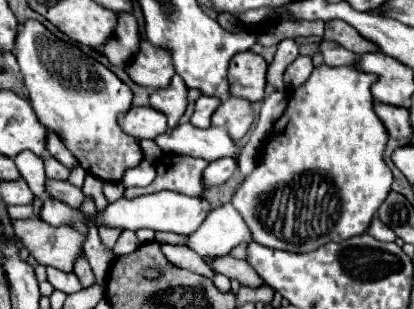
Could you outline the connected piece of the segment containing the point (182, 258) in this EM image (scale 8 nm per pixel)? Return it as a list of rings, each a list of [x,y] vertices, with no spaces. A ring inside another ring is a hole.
[[[160,244],[160,246],[162,246],[164,256],[168,258],[168,262],[178,264],[182,268],[188,268],[188,270],[192,270],[196,274],[202,274],[202,276],[214,280],[214,272],[210,272],[210,268],[206,266],[206,262],[200,260],[196,252],[188,250],[186,246],[174,246],[174,244]]]

